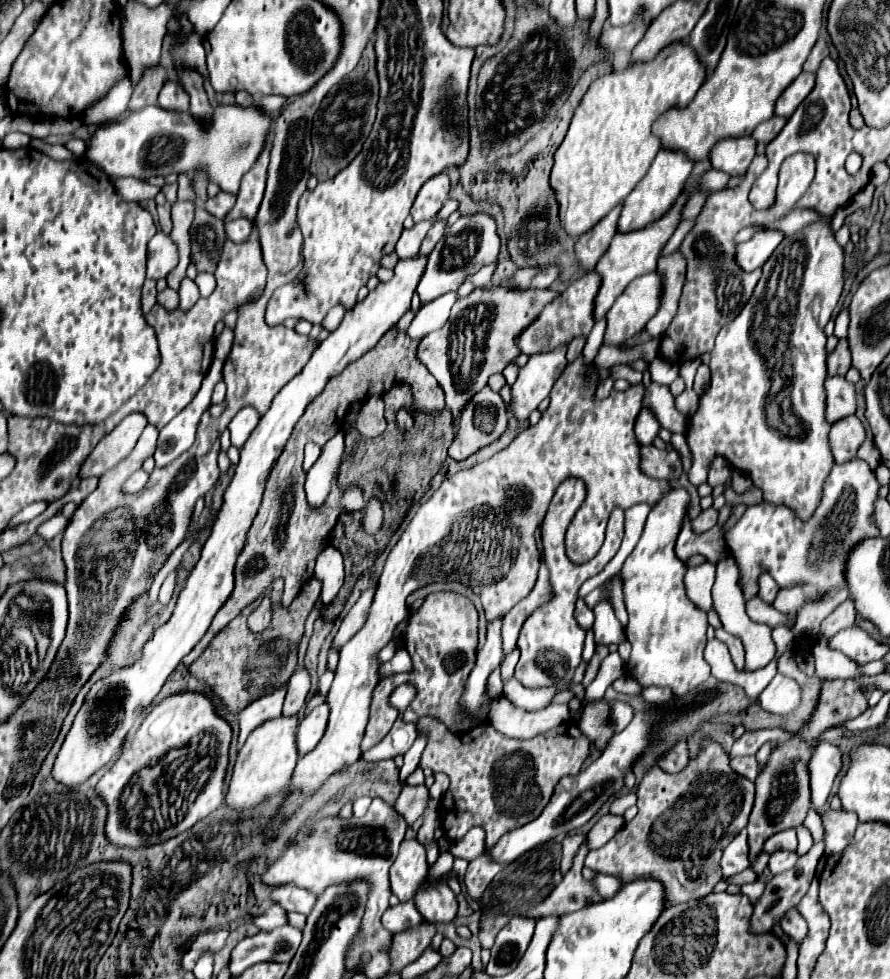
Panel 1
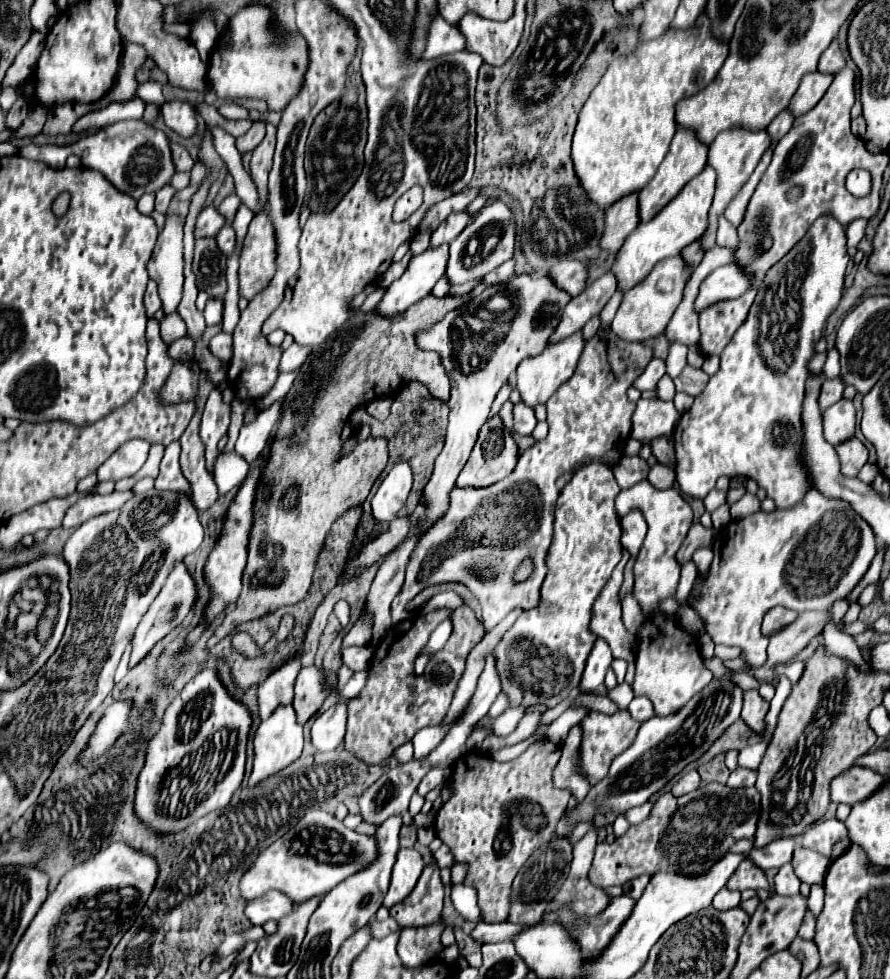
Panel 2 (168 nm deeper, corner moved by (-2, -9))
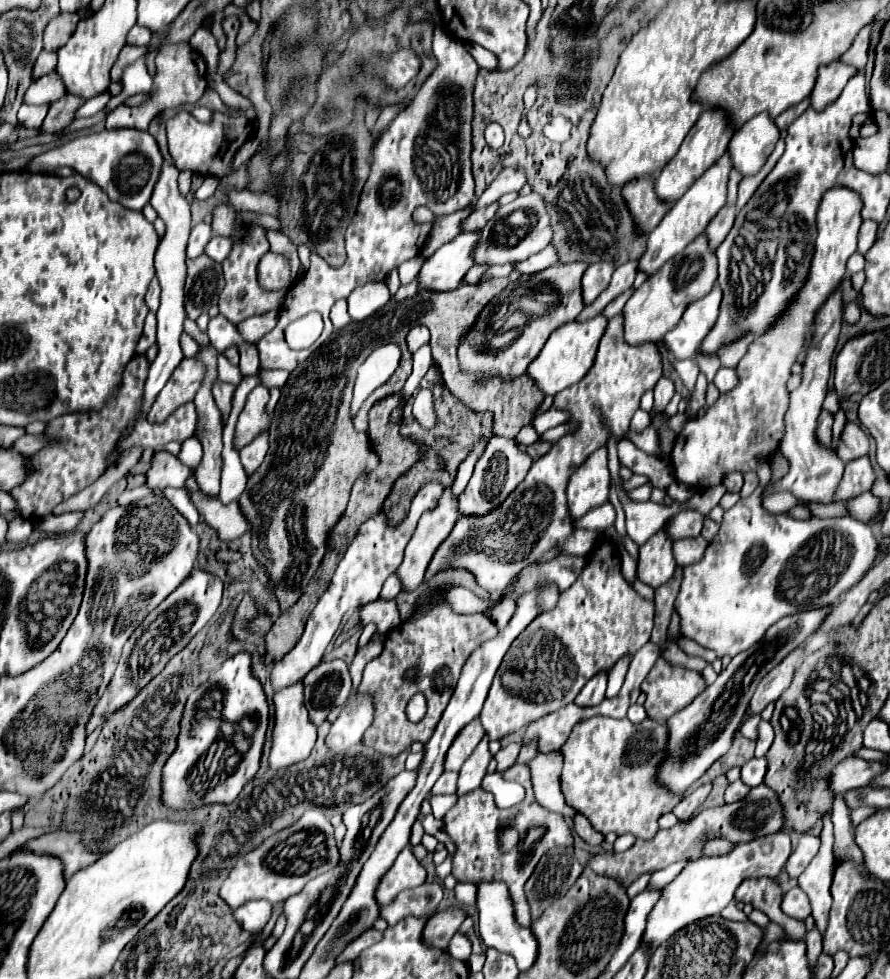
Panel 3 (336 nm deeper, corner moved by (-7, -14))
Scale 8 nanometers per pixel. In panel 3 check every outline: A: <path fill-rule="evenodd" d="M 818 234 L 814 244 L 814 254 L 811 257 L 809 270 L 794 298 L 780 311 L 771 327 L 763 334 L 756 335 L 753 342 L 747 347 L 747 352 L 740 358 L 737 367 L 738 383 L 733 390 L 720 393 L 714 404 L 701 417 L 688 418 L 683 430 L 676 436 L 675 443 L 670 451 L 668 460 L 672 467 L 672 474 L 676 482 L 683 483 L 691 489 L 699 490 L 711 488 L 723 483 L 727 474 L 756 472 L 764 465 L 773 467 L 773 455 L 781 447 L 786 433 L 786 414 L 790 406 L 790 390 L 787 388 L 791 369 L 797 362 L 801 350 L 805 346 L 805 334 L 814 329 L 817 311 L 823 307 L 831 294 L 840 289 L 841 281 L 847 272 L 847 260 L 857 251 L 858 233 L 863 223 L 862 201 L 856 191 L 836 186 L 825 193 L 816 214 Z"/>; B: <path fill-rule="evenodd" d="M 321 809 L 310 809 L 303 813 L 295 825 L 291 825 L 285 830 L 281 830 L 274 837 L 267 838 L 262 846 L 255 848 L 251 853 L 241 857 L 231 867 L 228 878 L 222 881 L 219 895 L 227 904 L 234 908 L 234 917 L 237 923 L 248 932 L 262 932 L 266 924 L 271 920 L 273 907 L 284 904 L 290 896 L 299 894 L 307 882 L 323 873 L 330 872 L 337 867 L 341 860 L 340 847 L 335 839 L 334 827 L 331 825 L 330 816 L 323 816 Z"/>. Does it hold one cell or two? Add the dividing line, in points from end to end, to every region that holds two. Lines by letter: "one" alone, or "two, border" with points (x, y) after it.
A: one
B: two, border (274, 906), (266, 899), (253, 899), (244, 901), (234, 909)

